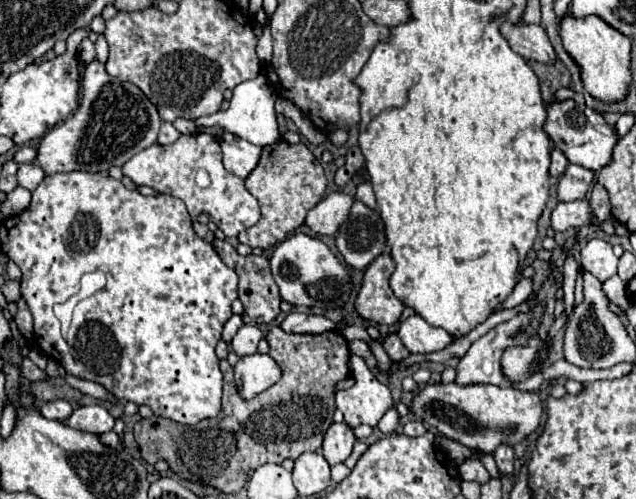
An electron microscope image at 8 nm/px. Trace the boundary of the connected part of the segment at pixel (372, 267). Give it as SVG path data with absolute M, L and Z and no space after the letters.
M380 254L374 262L368 264L364 272L354 310L358 312L358 316L362 316L374 326L396 324L404 310L404 304L394 296L394 292L388 286L392 272L394 260L390 254Z

